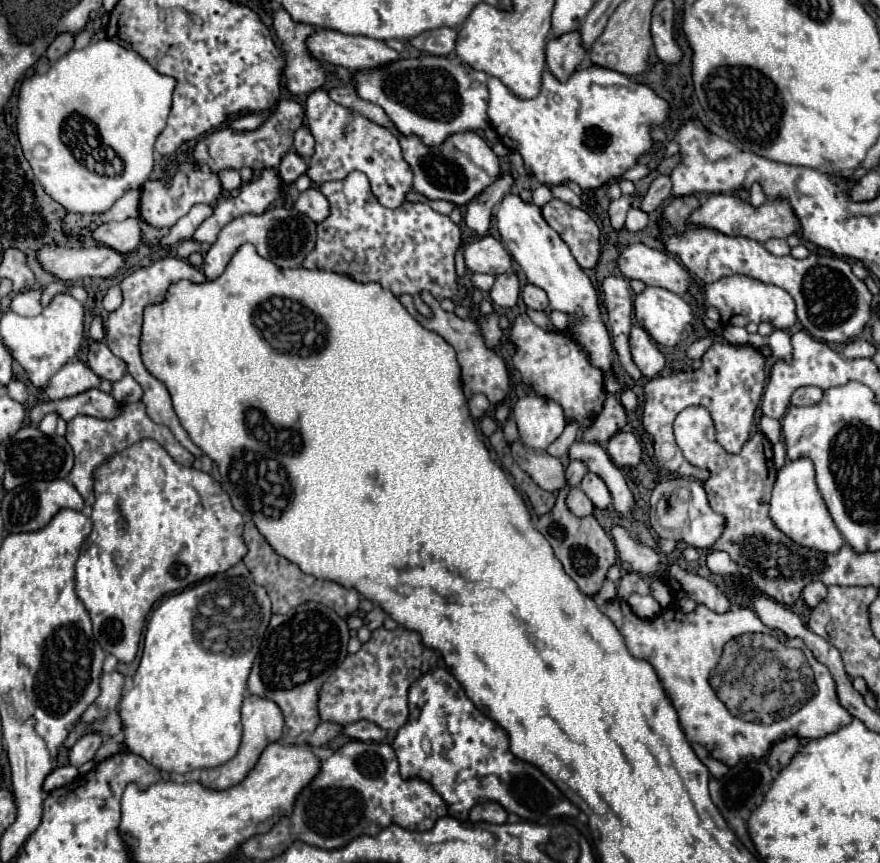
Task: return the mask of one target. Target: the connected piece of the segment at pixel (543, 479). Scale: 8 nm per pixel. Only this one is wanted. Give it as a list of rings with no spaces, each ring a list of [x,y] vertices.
[[[521,442],[511,444],[513,460],[543,488],[549,492],[559,492],[561,488],[567,488],[565,470],[559,458],[553,458],[549,454],[537,454],[527,450]]]

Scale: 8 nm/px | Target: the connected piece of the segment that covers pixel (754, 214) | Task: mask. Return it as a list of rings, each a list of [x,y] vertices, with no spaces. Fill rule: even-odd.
[[[711,194],[699,208],[693,210],[693,214],[687,218],[687,224],[711,228],[725,236],[745,236],[757,242],[767,242],[771,238],[787,238],[799,228],[799,222],[785,200],[767,200],[761,208],[753,208],[751,204],[727,194]]]

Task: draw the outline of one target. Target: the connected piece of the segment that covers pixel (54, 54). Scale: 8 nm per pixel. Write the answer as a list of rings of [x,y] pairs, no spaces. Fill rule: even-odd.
[[[59,34],[59,36],[53,40],[53,44],[47,48],[45,56],[47,56],[51,62],[55,62],[55,60],[59,60],[61,56],[65,56],[65,54],[71,50],[71,46],[73,46],[73,34]]]

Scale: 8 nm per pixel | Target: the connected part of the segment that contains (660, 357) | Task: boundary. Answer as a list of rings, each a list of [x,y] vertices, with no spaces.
[[[633,326],[629,344],[631,344],[633,362],[639,366],[645,378],[655,378],[665,368],[667,364],[665,354],[657,348],[657,344],[653,342],[653,338],[647,334],[645,328]]]

